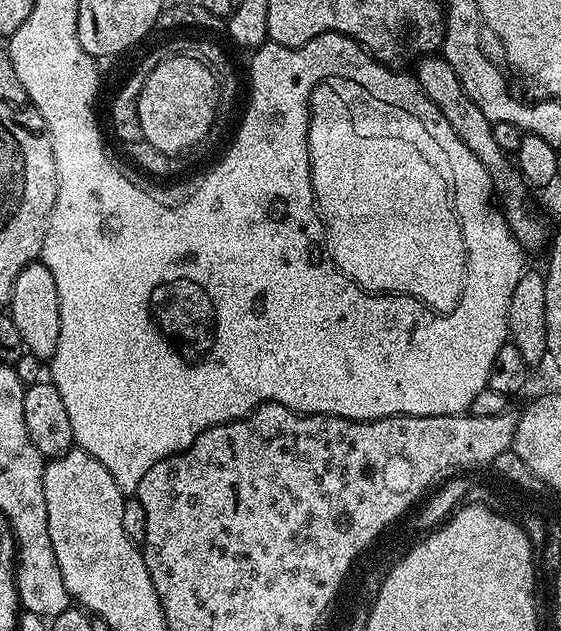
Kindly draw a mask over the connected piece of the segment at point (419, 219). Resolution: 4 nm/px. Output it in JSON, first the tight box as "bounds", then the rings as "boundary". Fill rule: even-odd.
{"bounds":[308,76,466,314],"boundary":[[[329,76],[314,88],[310,95],[310,125],[308,126],[308,154],[310,155],[310,181],[314,198],[325,223],[330,257],[334,264],[350,280],[375,294],[410,296],[439,314],[450,312],[460,302],[466,281],[466,243],[462,237],[462,221],[454,209],[453,168],[448,162],[440,142],[412,114],[400,110],[400,106],[388,106],[386,100],[368,94],[364,86],[339,76]]]}

